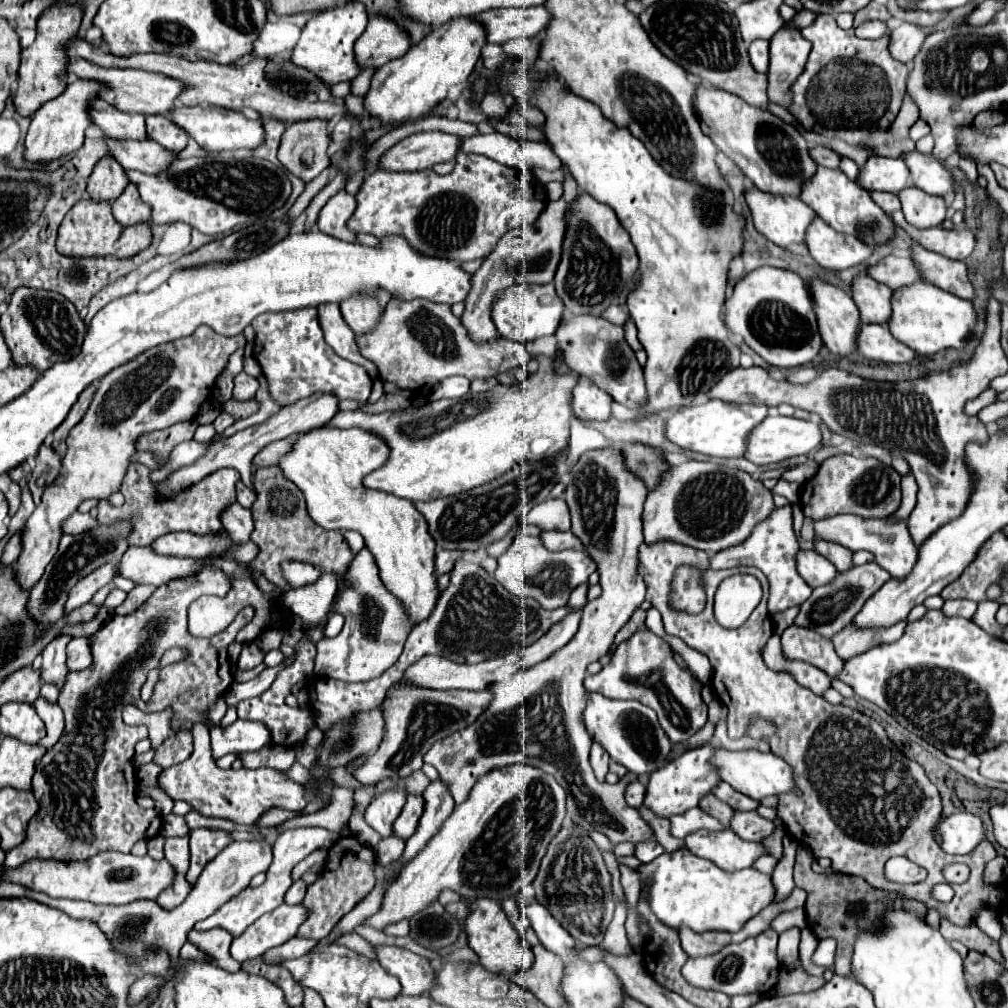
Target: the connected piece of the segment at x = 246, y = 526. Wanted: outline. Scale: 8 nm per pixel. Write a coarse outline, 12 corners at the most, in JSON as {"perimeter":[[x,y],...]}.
{"perimeter":[[240,503],[222,511],[222,527],[236,543],[250,541],[252,513]]}

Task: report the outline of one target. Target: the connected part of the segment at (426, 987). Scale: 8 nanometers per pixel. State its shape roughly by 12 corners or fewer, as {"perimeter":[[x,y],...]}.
{"perimeter":[[374,945],[376,961],[406,995],[428,995],[434,967],[394,945]]}

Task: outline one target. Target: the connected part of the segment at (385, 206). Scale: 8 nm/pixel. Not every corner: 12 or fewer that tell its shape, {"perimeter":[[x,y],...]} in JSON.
{"perimeter":[[458,153],[450,175],[376,169],[348,227],[486,259],[546,207],[532,173]]}

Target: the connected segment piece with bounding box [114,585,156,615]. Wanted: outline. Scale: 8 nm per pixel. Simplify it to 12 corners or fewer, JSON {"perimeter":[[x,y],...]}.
{"perimeter":[[136,585],[114,611],[128,615],[146,603],[154,585]]}

